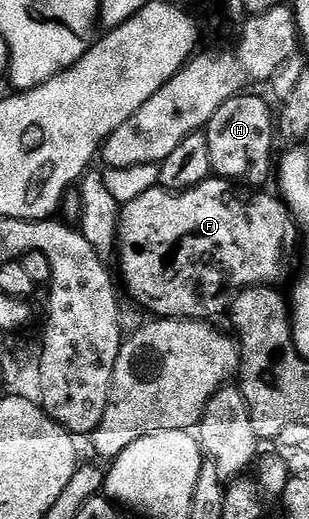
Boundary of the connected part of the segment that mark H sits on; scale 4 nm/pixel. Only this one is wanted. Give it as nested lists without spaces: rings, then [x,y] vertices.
[[[242,93],[223,101],[215,109],[215,117],[203,128],[207,137],[207,150],[211,153],[211,169],[218,179],[238,181],[253,167],[256,159],[265,159],[269,155],[269,146],[273,143],[275,131],[275,111],[269,108],[268,98]]]

